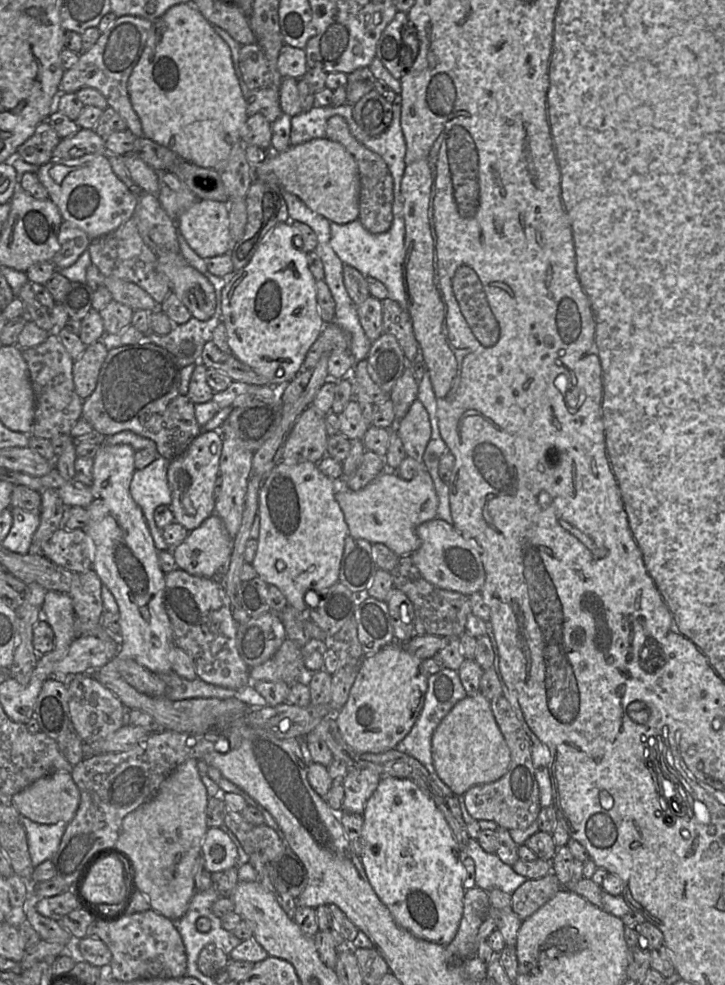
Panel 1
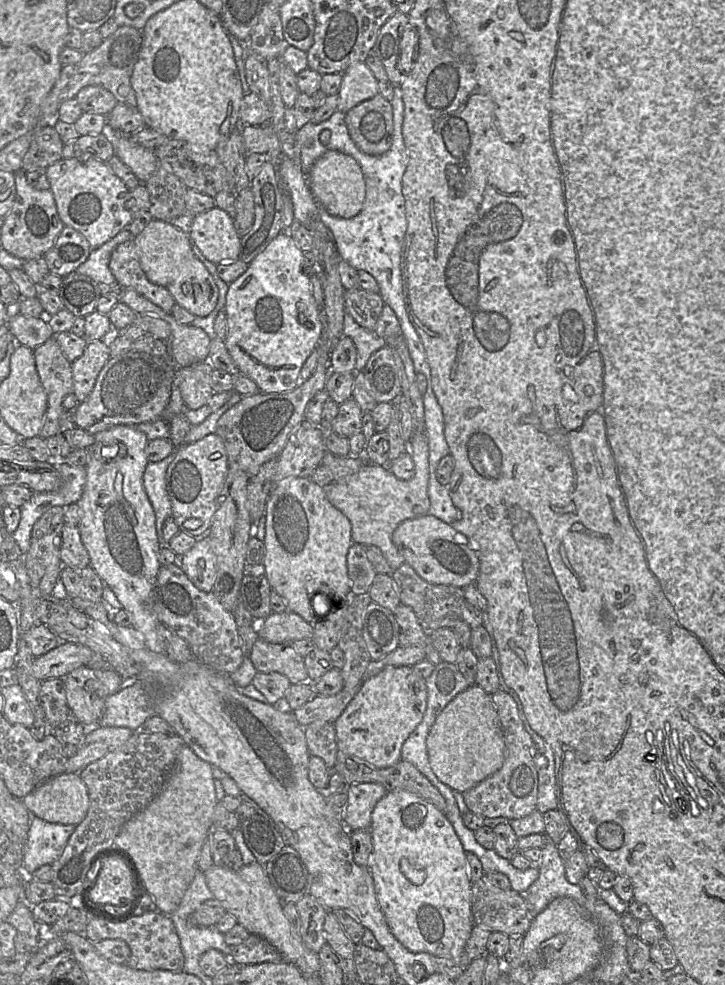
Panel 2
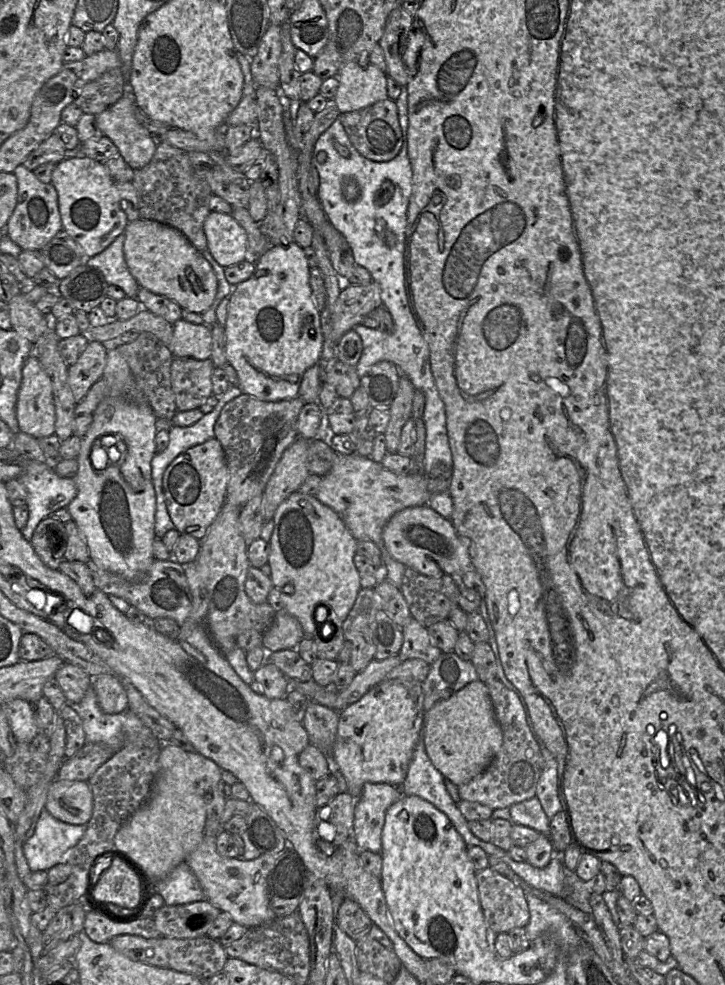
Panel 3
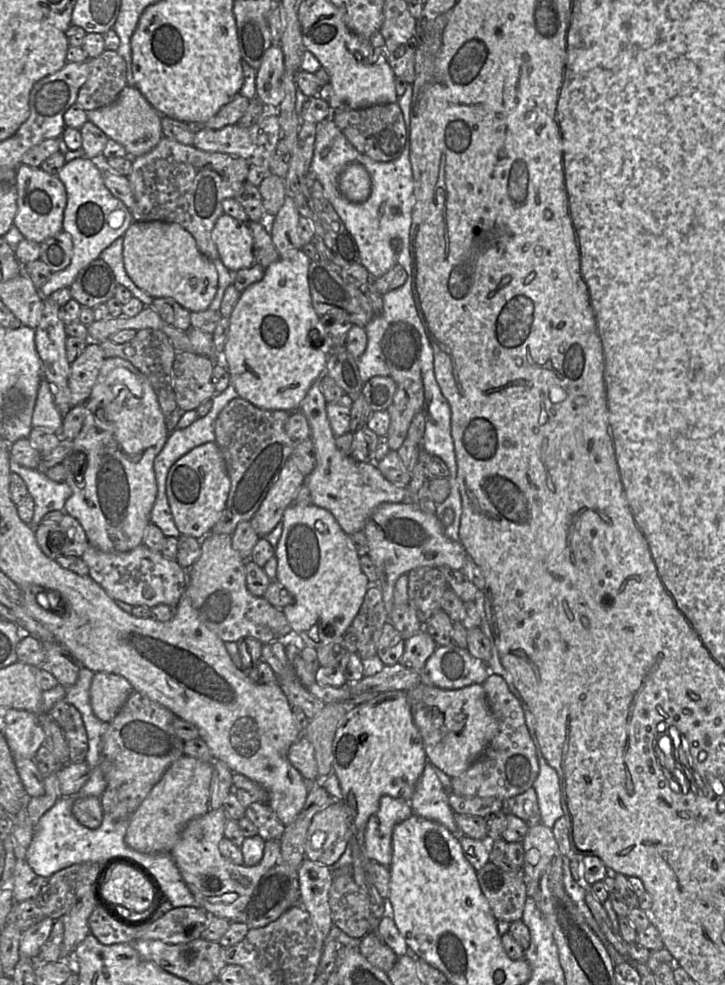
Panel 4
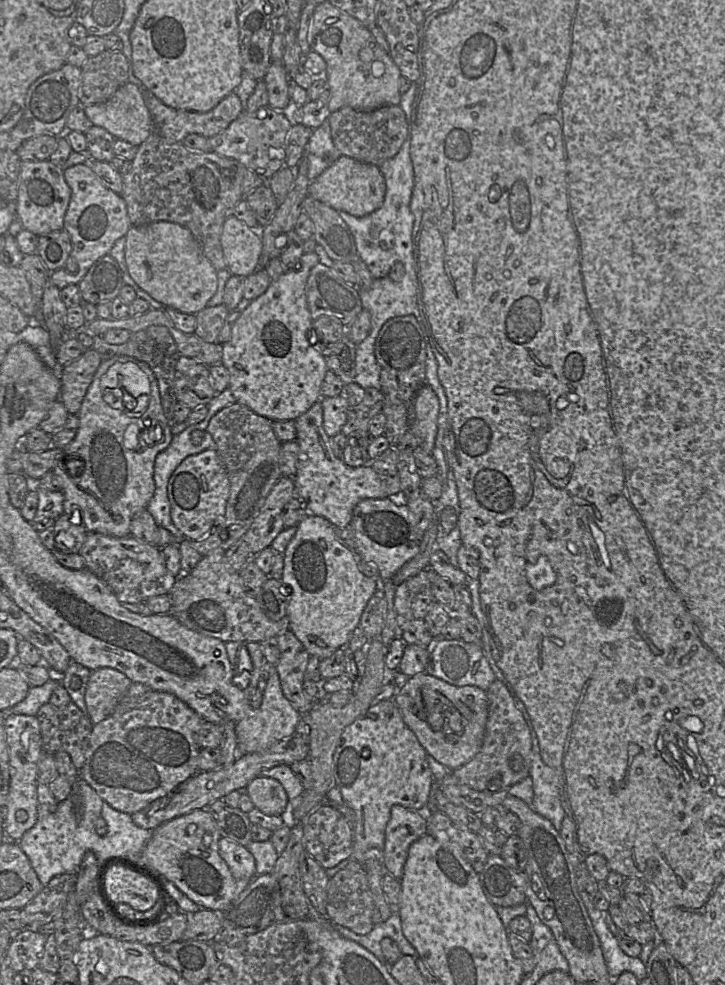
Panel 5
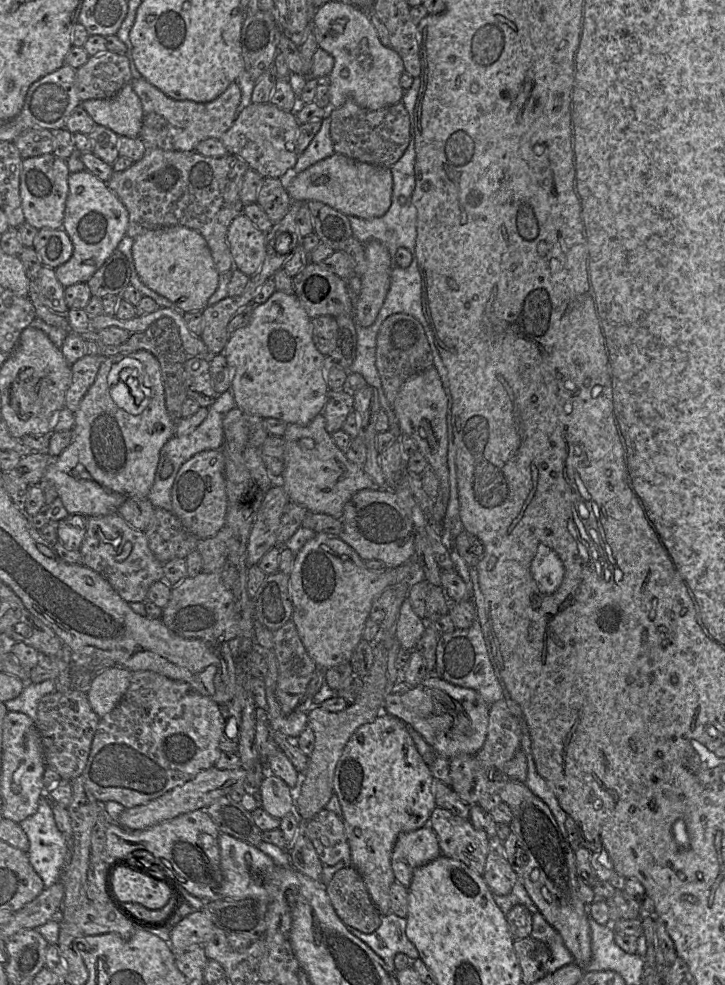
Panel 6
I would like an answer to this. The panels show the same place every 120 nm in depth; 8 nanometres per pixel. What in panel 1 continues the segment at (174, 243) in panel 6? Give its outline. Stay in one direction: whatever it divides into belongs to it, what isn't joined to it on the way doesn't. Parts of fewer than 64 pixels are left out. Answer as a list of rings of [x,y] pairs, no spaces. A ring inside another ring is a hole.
[[[181,253],[157,256],[157,270],[169,280],[170,289],[190,311],[192,317],[209,320],[216,307],[215,289],[210,281],[188,264]]]

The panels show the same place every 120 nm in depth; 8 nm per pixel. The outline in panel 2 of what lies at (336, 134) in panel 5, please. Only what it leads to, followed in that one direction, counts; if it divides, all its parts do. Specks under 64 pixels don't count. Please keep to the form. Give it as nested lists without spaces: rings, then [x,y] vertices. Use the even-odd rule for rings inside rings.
[[[380,93],[345,113],[345,123],[351,139],[364,153],[385,154],[393,140],[393,108],[391,101]]]

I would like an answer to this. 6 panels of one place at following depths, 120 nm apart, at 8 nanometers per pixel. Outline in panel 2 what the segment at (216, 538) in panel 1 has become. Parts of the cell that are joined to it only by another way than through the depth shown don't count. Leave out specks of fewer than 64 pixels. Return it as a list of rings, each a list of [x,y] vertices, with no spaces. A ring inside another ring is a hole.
[[[207,535],[197,538],[194,546],[178,561],[182,571],[199,590],[212,592],[216,579],[216,556]]]

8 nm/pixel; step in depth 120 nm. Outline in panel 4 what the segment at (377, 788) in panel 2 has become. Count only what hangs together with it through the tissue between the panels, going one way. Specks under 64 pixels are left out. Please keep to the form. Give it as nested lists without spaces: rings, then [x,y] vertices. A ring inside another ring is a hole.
[[[384,795],[364,832],[364,856],[389,867],[392,860],[392,832],[400,822],[413,815],[409,802]]]

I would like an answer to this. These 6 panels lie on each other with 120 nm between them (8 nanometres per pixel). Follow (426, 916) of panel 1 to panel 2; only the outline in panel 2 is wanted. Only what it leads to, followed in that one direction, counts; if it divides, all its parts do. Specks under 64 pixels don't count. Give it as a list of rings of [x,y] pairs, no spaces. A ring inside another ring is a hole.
[[[388,791],[375,805],[369,828],[373,851],[368,870],[395,938],[414,953],[460,957],[474,922],[466,852],[452,824],[433,804],[404,791]]]

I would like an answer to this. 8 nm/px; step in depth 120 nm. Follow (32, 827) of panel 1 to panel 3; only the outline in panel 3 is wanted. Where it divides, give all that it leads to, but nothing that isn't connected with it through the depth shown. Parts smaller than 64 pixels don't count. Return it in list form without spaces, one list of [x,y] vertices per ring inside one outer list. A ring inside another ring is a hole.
[[[44,809],[34,834],[23,844],[23,851],[31,872],[48,871],[57,865],[84,835],[87,824],[62,822]]]

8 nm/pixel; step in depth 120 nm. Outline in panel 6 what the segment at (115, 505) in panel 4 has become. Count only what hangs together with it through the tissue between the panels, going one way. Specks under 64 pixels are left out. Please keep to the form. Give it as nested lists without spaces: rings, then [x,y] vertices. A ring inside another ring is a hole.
[[[146,350],[103,358],[94,383],[75,412],[72,441],[49,464],[43,481],[56,488],[58,497],[70,515],[93,517],[115,513],[130,497],[148,497],[155,480],[160,451],[173,436],[175,423],[166,409],[161,367],[157,358]],[[125,357],[141,362],[152,383],[151,402],[139,415],[119,408],[110,396],[107,377],[112,366]]]

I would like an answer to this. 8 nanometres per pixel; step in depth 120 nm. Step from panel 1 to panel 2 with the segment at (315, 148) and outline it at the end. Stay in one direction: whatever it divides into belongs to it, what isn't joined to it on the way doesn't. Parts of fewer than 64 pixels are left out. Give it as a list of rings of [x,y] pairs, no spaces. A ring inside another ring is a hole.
[[[328,150],[307,171],[310,191],[319,206],[329,214],[344,219],[356,216],[363,208],[366,184],[358,162],[336,150]]]

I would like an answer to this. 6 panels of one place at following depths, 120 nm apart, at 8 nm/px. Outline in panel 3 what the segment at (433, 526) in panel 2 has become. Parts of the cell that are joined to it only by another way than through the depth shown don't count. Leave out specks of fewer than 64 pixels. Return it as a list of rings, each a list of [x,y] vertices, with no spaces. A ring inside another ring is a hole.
[[[427,505],[408,507],[395,513],[385,525],[382,539],[392,558],[426,576],[460,576],[472,568],[469,550],[452,522]]]

